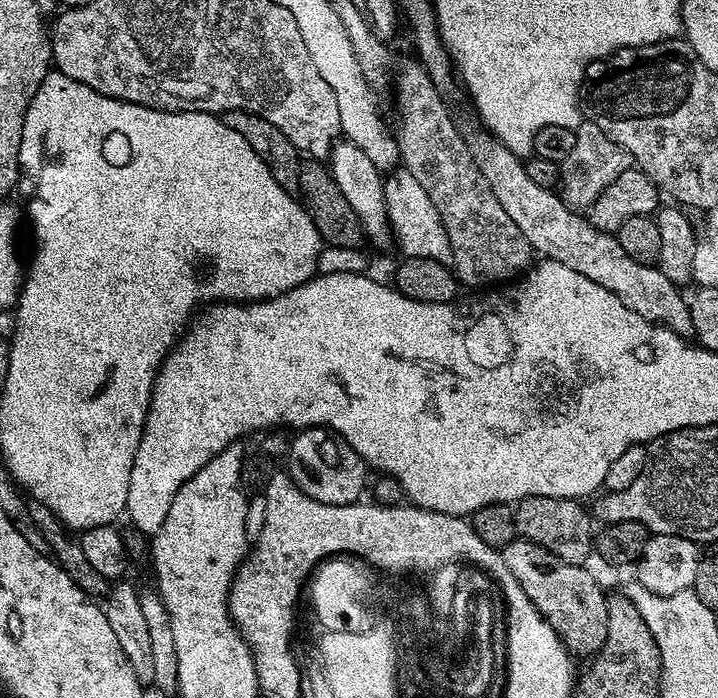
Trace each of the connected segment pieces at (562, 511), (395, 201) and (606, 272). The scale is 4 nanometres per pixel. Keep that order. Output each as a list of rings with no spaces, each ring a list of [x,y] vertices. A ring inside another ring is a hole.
[[[528,496],[519,501],[514,508],[517,537],[529,540],[546,550],[550,550],[550,554],[554,554],[566,562],[584,564],[587,561],[587,556],[591,557],[594,552],[594,527],[592,528],[592,520],[588,517],[587,510],[580,504],[583,503],[579,499],[567,500],[566,498],[554,498],[553,496]]]
[[[400,166],[395,170],[389,171],[383,177],[385,204],[388,211],[388,220],[392,225],[392,235],[395,243],[400,244],[405,257],[414,258],[434,258],[438,262],[448,264],[452,258],[452,247],[450,238],[444,229],[442,218],[430,200],[430,194],[422,190],[418,178],[410,174],[410,170]]]
[[[480,130],[470,140],[470,151],[472,161],[486,178],[490,190],[494,190],[494,198],[502,202],[502,210],[506,210],[514,226],[522,230],[533,253],[545,260],[562,262],[562,266],[578,270],[578,274],[590,278],[590,282],[606,286],[606,290],[613,292],[634,314],[663,324],[682,337],[693,335],[689,301],[680,297],[681,289],[672,284],[670,278],[660,272],[659,267],[634,262],[634,258],[630,258],[626,250],[622,250],[613,233],[599,232],[581,213],[573,212],[565,206],[555,191],[542,190],[542,186],[536,185],[526,174],[525,161],[487,131]]]

